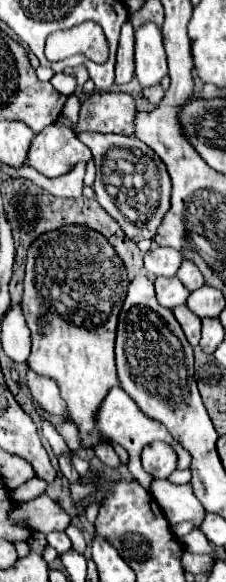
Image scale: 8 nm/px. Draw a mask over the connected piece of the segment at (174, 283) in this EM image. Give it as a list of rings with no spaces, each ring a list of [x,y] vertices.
[[[159,276],[155,280],[155,294],[157,294],[157,302],[165,308],[175,308],[187,302],[189,298],[189,290],[181,284],[179,278],[163,278]]]

